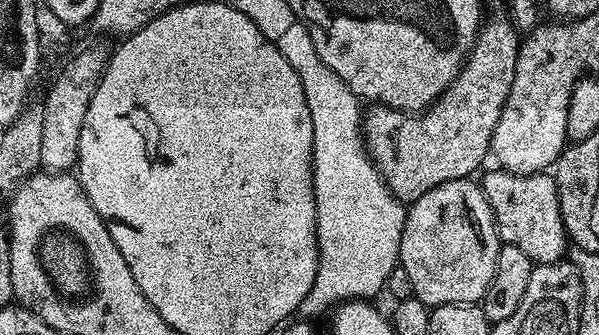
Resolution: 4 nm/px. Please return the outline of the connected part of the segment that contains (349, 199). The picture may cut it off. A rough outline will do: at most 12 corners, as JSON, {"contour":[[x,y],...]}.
{"contour":[[294,24],[275,43],[314,123],[318,271],[298,310],[376,299],[406,209],[361,98]]}

